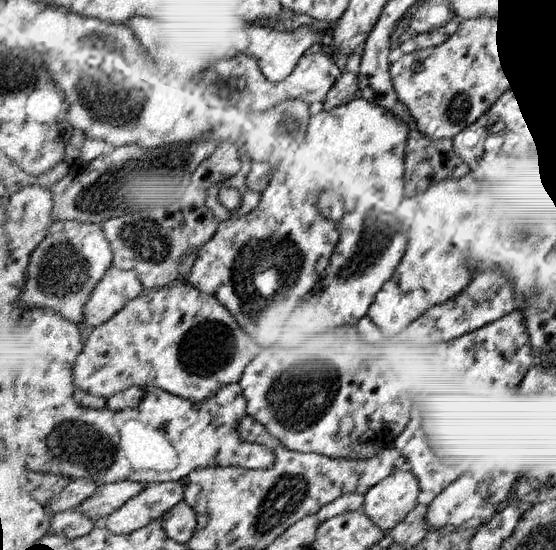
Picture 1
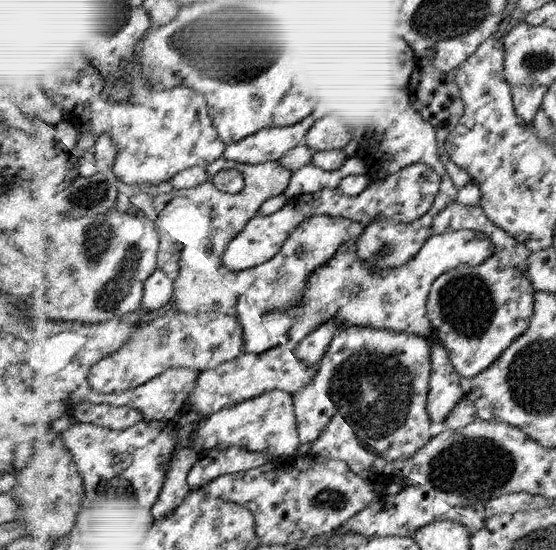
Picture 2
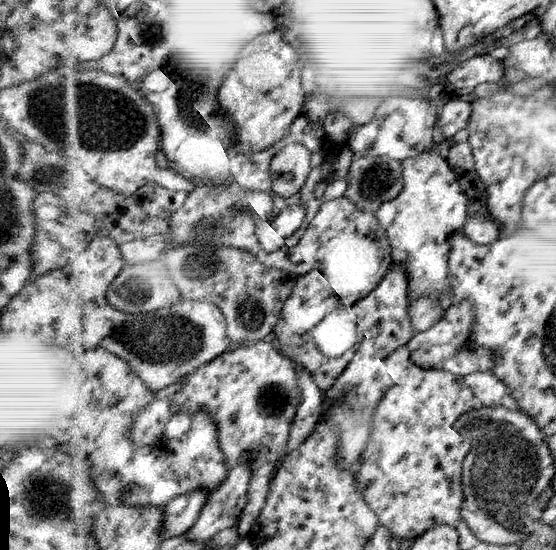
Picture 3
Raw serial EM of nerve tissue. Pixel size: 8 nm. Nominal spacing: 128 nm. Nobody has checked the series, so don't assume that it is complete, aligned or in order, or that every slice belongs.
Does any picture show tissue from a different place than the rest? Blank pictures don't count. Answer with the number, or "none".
none

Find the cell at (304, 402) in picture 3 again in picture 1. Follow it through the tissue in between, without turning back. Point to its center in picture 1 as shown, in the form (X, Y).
(336, 396)

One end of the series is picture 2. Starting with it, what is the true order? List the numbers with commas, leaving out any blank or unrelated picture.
2, 1, 3

